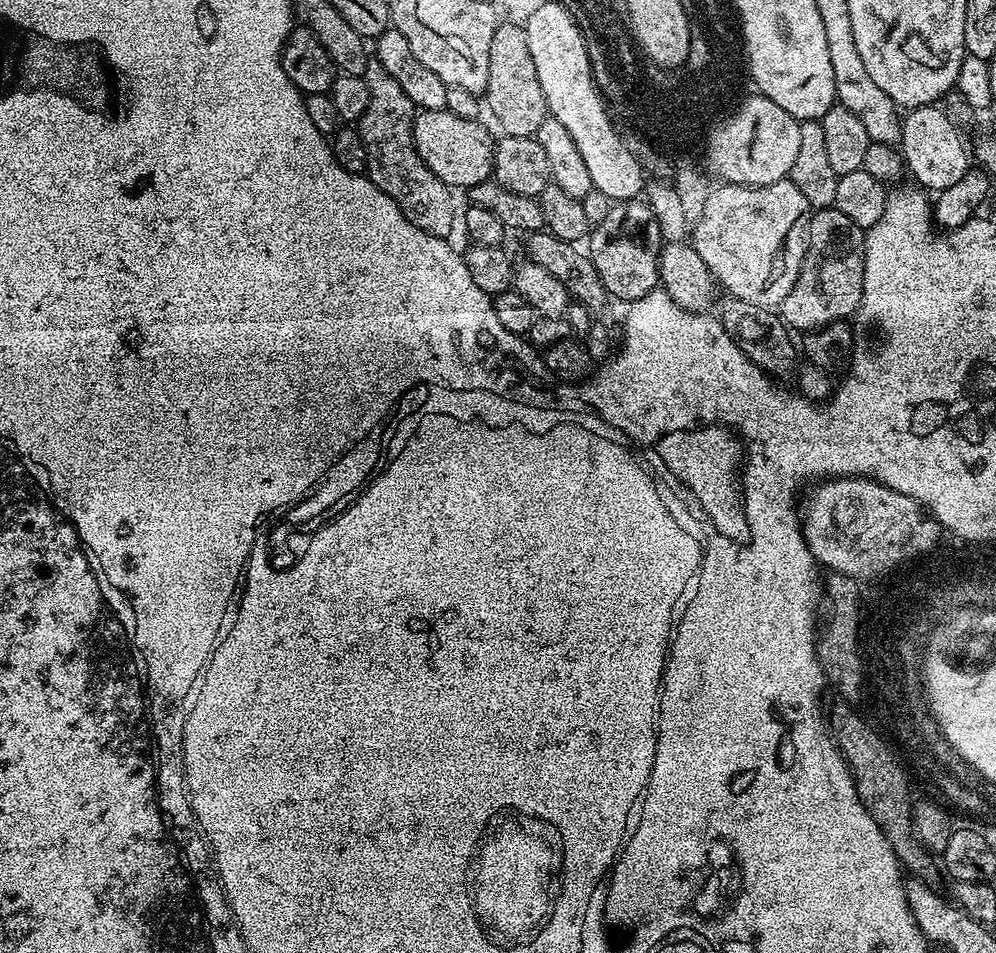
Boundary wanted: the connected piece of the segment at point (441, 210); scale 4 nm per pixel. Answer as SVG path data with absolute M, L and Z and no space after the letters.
M372 64L372 71L366 70L363 74L365 82L370 90L370 102L358 121L358 131L362 142L366 142L366 154L368 155L368 179L378 186L394 202L398 202L398 210L406 214L406 218L418 230L426 230L426 234L434 234L445 238L451 237L452 227L457 227L458 212L452 209L453 189L444 184L422 162L417 154L412 137L412 122L416 119L417 109L406 98L402 86L386 74L384 68L376 68Z

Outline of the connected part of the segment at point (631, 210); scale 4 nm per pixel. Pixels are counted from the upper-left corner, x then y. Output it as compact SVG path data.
M641 199L617 201L588 238L588 257L609 297L624 304L645 297L659 285L660 249L664 241L652 209Z

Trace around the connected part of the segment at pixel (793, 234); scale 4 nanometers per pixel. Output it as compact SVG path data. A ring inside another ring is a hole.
M788 178L757 188L726 183L716 187L720 188L705 198L700 217L695 217L690 232L692 247L729 297L779 309L798 278L808 249L810 209L802 190Z

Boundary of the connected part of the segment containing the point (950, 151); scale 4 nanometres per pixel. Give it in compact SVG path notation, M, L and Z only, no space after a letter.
M936 104L913 108L903 117L898 146L907 173L910 172L914 176L915 180L913 181L919 187L930 192L937 192L954 186L962 178L962 175L968 172L970 167L970 154L967 145L963 144L958 130L949 116Z

